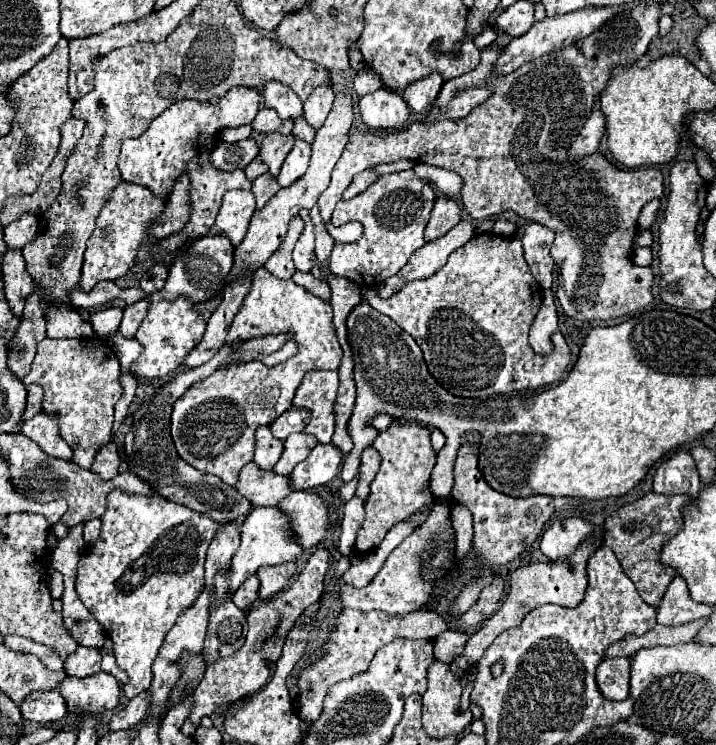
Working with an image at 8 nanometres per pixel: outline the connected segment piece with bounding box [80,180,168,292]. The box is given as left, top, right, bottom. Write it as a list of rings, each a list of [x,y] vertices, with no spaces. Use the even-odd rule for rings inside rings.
[[[122,180],[112,190],[112,194],[102,204],[102,208],[96,216],[96,228],[86,242],[84,266],[82,266],[82,278],[80,278],[80,288],[84,292],[94,288],[96,282],[118,280],[128,274],[128,270],[136,264],[136,254],[138,254],[144,238],[150,236],[148,226],[154,224],[156,218],[160,218],[166,204],[168,204],[168,200],[152,194],[150,188],[140,186],[140,184],[130,184],[126,180]],[[104,228],[108,228],[108,234],[104,234]]]

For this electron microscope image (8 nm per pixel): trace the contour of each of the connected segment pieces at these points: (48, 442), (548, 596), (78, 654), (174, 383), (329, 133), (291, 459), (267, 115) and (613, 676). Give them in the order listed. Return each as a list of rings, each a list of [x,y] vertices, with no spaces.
[[[36,414],[32,420],[26,420],[20,430],[24,436],[34,440],[46,454],[54,458],[72,460],[74,450],[68,446],[68,442],[60,436],[60,430],[56,428],[56,420],[46,414]]]
[[[588,540],[588,542],[584,542],[584,544],[580,546],[580,550],[576,552],[576,556],[572,556],[572,560],[568,560],[568,562],[552,562],[552,564],[542,564],[542,562],[538,562],[538,564],[530,564],[530,566],[526,566],[526,568],[518,568],[518,570],[512,574],[512,578],[510,578],[510,594],[508,594],[508,598],[504,600],[502,608],[500,608],[494,616],[490,616],[490,618],[486,620],[486,624],[484,624],[476,634],[470,636],[470,640],[468,640],[466,646],[464,646],[464,652],[450,664],[452,672],[454,672],[456,676],[462,676],[472,664],[476,664],[476,662],[482,658],[484,650],[494,642],[494,638],[500,636],[500,634],[502,634],[504,630],[508,630],[508,628],[516,628],[516,626],[522,622],[522,618],[526,616],[528,610],[534,610],[534,608],[538,608],[538,606],[542,606],[542,604],[578,606],[578,604],[584,600],[584,594],[586,594],[586,588],[588,588],[586,562],[588,562],[588,558],[594,554],[594,550],[596,550],[596,548],[594,548],[592,540]]]
[[[78,646],[78,650],[72,656],[68,656],[68,660],[64,662],[64,670],[70,676],[86,678],[86,676],[100,672],[100,662],[102,662],[102,650],[100,648]]]
[[[236,342],[236,344],[224,344],[220,348],[220,352],[208,360],[202,366],[184,370],[180,374],[176,374],[174,378],[170,378],[168,382],[164,382],[160,388],[154,390],[154,394],[134,412],[134,424],[130,428],[130,432],[126,434],[126,460],[130,464],[130,470],[134,474],[140,474],[140,478],[146,478],[152,482],[152,486],[156,488],[156,492],[168,500],[174,500],[178,504],[184,504],[196,512],[202,512],[206,516],[212,516],[212,520],[220,522],[220,524],[228,524],[228,522],[240,522],[244,520],[250,512],[252,512],[252,502],[244,496],[240,496],[240,492],[236,492],[234,486],[222,484],[222,480],[218,476],[206,474],[196,470],[194,466],[190,466],[188,462],[184,462],[176,450],[174,450],[174,442],[170,438],[170,412],[172,412],[172,404],[198,380],[204,380],[206,376],[210,376],[238,346],[242,346],[244,342]]]
[[[340,90],[340,92],[336,92],[336,100],[334,100],[334,106],[332,106],[332,112],[328,114],[328,120],[316,132],[316,140],[312,142],[312,158],[310,158],[310,166],[308,166],[306,174],[300,180],[296,180],[294,184],[290,184],[286,188],[280,188],[262,210],[254,212],[254,216],[250,220],[248,234],[234,252],[234,268],[230,272],[230,280],[236,278],[236,274],[242,268],[254,268],[254,270],[260,268],[276,252],[276,248],[282,244],[282,240],[288,232],[290,220],[294,216],[298,216],[300,210],[312,210],[312,206],[316,204],[320,194],[330,184],[330,174],[332,174],[336,162],[340,160],[342,150],[348,142],[350,124],[352,124],[352,98],[350,98],[348,90]]]
[[[298,432],[298,434],[288,436],[288,438],[284,440],[284,454],[282,454],[282,458],[278,460],[274,472],[284,474],[284,476],[290,474],[296,464],[300,464],[300,462],[304,462],[304,460],[308,458],[310,450],[312,450],[316,444],[318,444],[318,440],[316,440],[312,434],[308,434],[308,432]]]
[[[262,108],[256,118],[252,120],[252,130],[268,134],[268,132],[280,132],[280,134],[292,134],[292,120],[280,120],[276,110]]]
[[[606,658],[596,672],[600,692],[610,700],[624,700],[630,694],[630,658]]]

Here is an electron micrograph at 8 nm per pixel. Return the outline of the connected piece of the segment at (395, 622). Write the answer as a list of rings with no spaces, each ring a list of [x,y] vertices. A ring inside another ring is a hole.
[[[344,608],[340,612],[340,616],[336,618],[336,626],[332,628],[328,640],[326,640],[326,646],[324,646],[324,652],[322,652],[322,658],[310,666],[306,666],[300,676],[296,678],[298,682],[298,716],[302,722],[306,722],[308,726],[314,724],[320,714],[322,714],[322,708],[324,708],[324,696],[326,692],[330,690],[330,686],[334,686],[336,682],[340,680],[346,680],[354,674],[362,674],[376,650],[380,650],[384,644],[388,644],[390,640],[394,640],[396,636],[404,636],[404,638],[436,638],[440,636],[442,632],[448,630],[448,624],[446,620],[436,614],[436,612],[430,612],[430,610],[420,610],[420,612],[412,612],[404,618],[392,618],[384,612],[378,612],[378,610],[370,610],[370,612],[362,612],[362,610],[352,610],[352,608]]]

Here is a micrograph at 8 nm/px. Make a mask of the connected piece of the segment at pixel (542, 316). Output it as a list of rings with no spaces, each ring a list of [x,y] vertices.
[[[552,290],[544,292],[542,298],[542,308],[538,312],[538,316],[532,322],[530,328],[530,346],[536,354],[546,356],[550,354],[554,348],[552,344],[552,332],[558,330],[558,314],[556,314],[556,306],[554,306],[554,298],[552,298]]]

